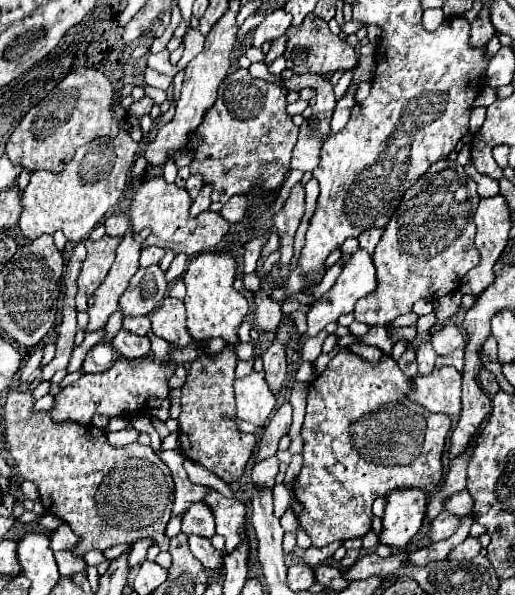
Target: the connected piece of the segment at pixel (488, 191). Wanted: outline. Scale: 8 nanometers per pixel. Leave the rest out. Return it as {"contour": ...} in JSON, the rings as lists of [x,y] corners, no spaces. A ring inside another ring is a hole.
{"contour":[[[468,163],[464,166],[466,172],[472,176],[473,180],[477,183],[478,189],[477,192],[481,198],[490,198],[499,194],[499,182],[498,180],[492,179],[485,175],[480,175],[476,172],[472,163]]]}

